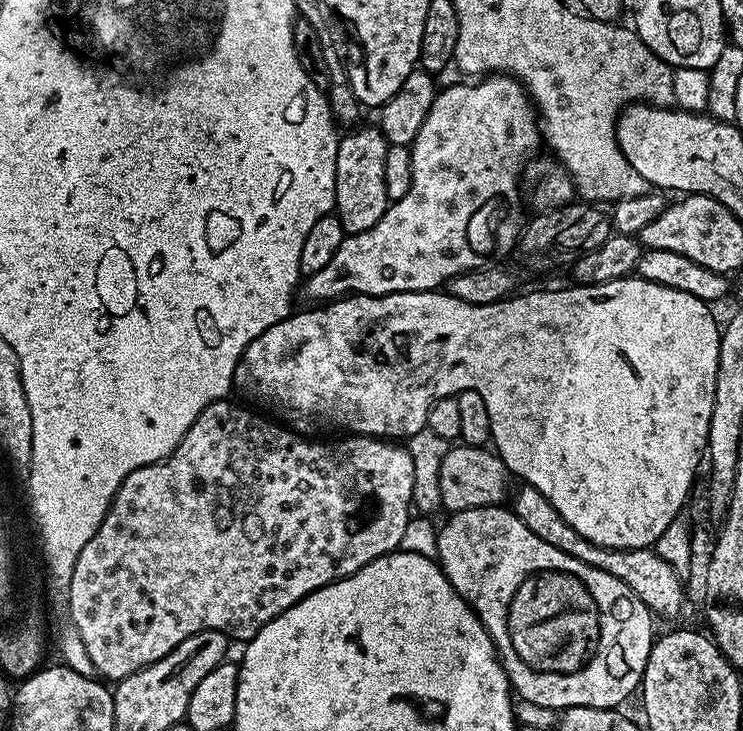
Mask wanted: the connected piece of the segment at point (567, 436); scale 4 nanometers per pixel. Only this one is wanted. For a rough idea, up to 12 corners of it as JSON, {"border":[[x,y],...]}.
{"border":[[638,275],[348,294],[237,389],[400,438],[428,363],[582,538],[652,548],[708,447],[721,325]]}

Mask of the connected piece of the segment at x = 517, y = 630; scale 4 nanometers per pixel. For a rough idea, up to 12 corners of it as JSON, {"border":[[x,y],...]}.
{"border":[[504,506],[440,568],[534,706],[616,708],[654,614]]}

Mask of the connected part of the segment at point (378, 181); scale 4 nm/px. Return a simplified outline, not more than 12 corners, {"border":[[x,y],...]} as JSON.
{"border":[[379,127],[339,137],[336,206],[345,233],[370,230],[390,203]]}

